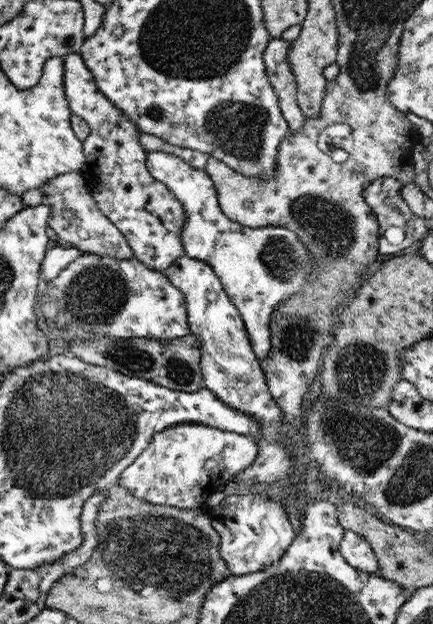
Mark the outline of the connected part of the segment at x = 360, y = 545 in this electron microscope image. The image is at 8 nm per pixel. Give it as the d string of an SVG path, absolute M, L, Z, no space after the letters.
M346 530L340 544L340 554L356 571L364 571L370 575L379 574L379 561L371 543L355 531Z

